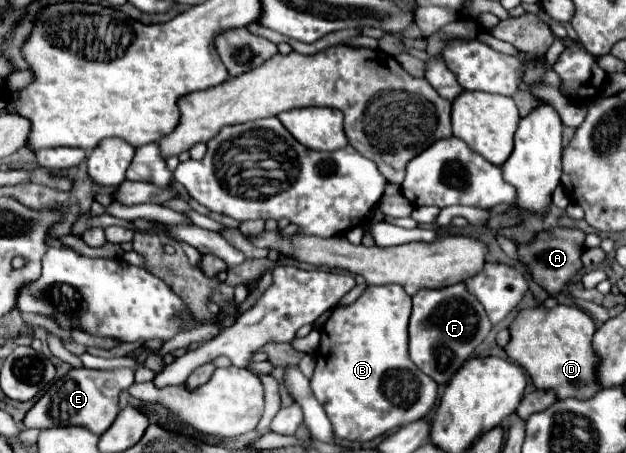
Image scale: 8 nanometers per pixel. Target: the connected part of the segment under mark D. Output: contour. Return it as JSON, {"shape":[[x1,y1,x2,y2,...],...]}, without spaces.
{"shape":[[536,305,532,309,522,309,510,323,510,343,504,347,504,351,514,363,522,365,530,373,538,389,554,389,558,393,558,399,588,399,600,389,594,381,594,331,594,321,580,309,572,309,566,305,546,309,544,305]]}

